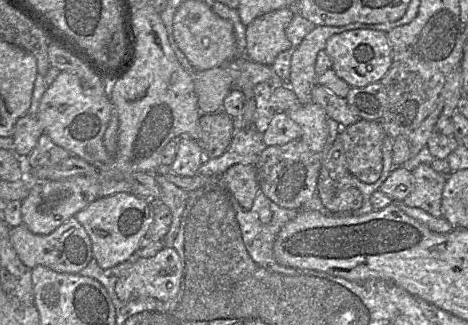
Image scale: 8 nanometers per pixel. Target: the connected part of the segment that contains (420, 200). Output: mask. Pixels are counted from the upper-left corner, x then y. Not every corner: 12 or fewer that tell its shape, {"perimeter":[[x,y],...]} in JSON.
{"perimeter":[[422,163],[403,201],[441,217],[447,176]]}

